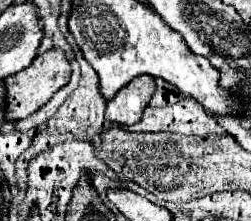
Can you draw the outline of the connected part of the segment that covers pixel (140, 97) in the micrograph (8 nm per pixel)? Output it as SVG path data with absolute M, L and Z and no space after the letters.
M133 78L125 88L117 92L113 100L107 102L105 120L119 126L135 124L137 120L141 120L141 112L145 110L153 90L153 78Z

